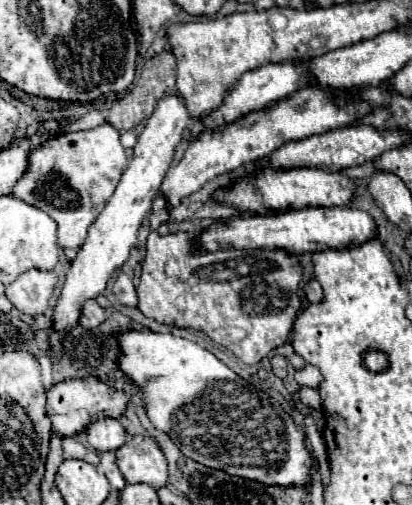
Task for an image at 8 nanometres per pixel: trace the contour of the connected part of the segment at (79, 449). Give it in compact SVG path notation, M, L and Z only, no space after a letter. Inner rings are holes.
M63 438L63 458L65 458L65 460L69 460L69 458L79 458L79 460L85 460L85 462L89 462L89 464L97 464L97 462L99 462L97 452L87 450L83 444L75 442L75 438Z

